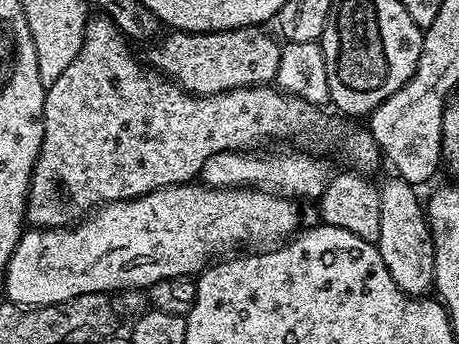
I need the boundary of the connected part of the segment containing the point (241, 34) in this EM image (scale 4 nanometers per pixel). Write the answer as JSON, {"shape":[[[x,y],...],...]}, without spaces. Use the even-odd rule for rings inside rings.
{"shape":[[[239,27],[225,31],[178,31],[173,30],[159,40],[160,47],[149,53],[147,62],[171,82],[194,95],[217,95],[243,87],[263,87],[271,84],[278,73],[281,44],[275,43],[260,27]]]}

